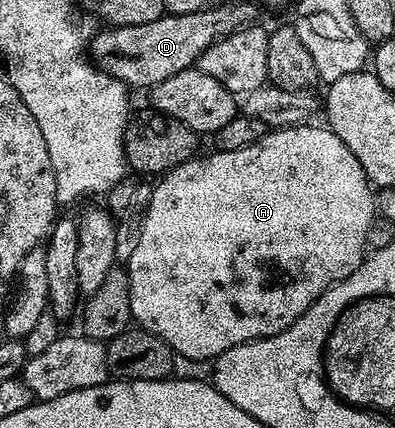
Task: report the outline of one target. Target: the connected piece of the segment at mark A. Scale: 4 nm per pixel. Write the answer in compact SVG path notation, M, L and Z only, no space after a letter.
M298 125L270 130L259 141L234 151L214 150L213 155L194 157L172 167L156 180L141 223L139 242L135 253L127 264L129 273L129 300L131 301L132 322L140 330L149 331L159 337L178 356L185 359L209 359L216 361L227 349L235 345L250 343L256 339L266 339L291 326L329 288L332 283L343 281L361 264L367 254L365 238L368 227L375 216L375 191L369 178L363 173L355 153L339 141L334 131L313 125Z

